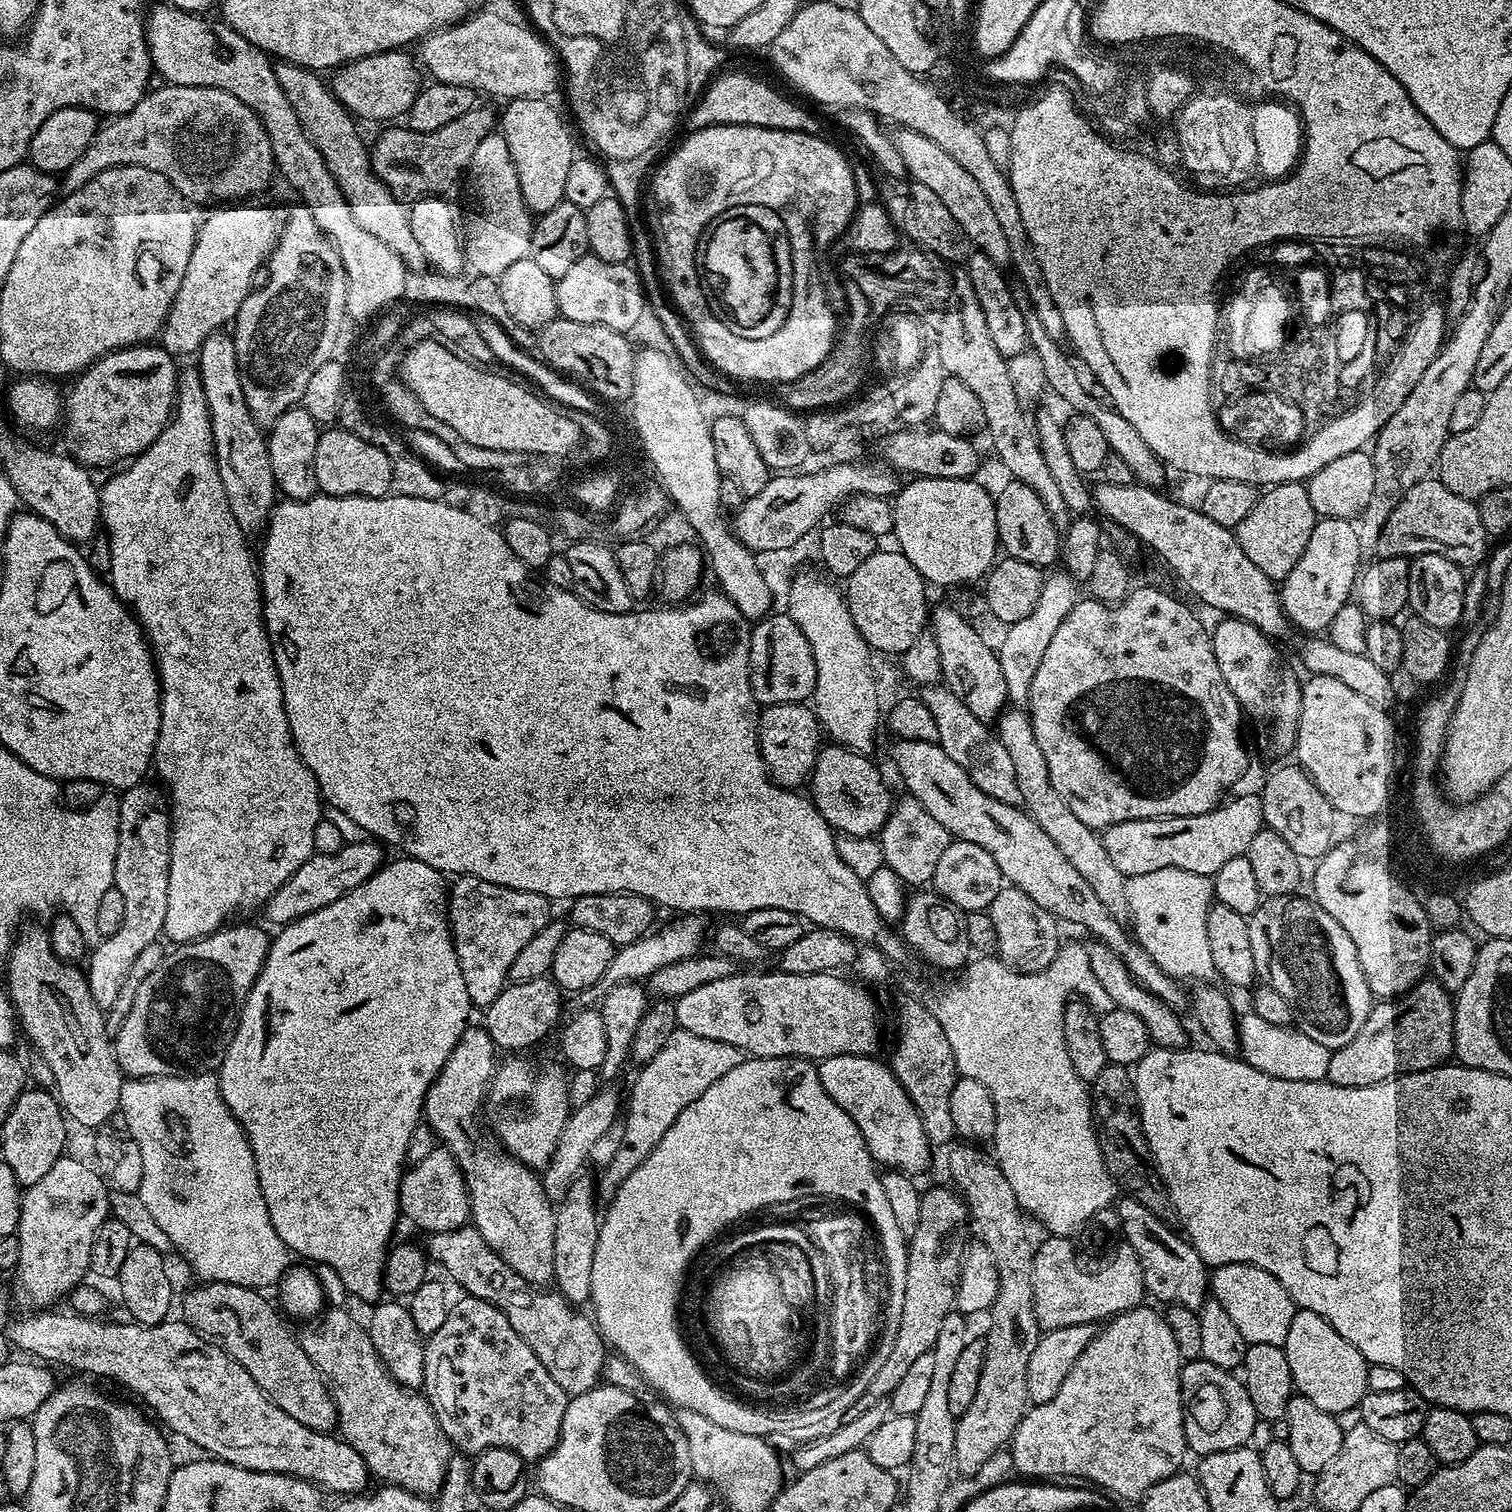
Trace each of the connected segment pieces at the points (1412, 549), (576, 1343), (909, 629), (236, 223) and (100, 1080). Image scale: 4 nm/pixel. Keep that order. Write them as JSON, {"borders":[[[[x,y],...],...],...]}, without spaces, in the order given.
{"borders":[[[[1429,478],[1410,486],[1402,502],[1394,506],[1390,518],[1386,518],[1382,526],[1375,555],[1380,558],[1413,558],[1422,554],[1440,554],[1458,565],[1476,566],[1485,559],[1490,548],[1488,543],[1490,537],[1482,526],[1482,518],[1478,518],[1476,504],[1446,490],[1439,478]]],[[[475,1226],[456,1228],[453,1232],[434,1232],[427,1237],[426,1252],[448,1271],[448,1276],[467,1295],[484,1299],[495,1308],[502,1310],[518,1330],[518,1334],[538,1354],[538,1362],[550,1370],[550,1378],[562,1386],[569,1397],[588,1392],[601,1383],[604,1376],[606,1341],[600,1329],[591,1319],[583,1316],[579,1307],[568,1303],[564,1296],[555,1290],[545,1290],[533,1286],[518,1275],[493,1248],[482,1238]]],[[[878,550],[870,554],[870,558],[866,558],[866,562],[862,562],[862,566],[858,566],[858,570],[854,570],[854,574],[846,578],[846,584],[848,584],[846,599],[850,618],[854,618],[854,626],[858,626],[858,634],[862,634],[869,648],[877,653],[903,654],[906,650],[910,650],[910,646],[914,646],[914,642],[918,642],[922,633],[926,631],[926,625],[930,620],[930,603],[928,604],[927,592],[929,589],[926,587],[924,576],[918,574],[910,558],[906,558],[899,550],[891,551]]],[[[218,206],[196,229],[196,245],[190,254],[190,266],[186,266],[186,278],[178,290],[172,309],[160,329],[159,343],[173,358],[199,353],[202,342],[212,332],[219,332],[224,323],[235,321],[242,302],[252,291],[254,272],[266,264],[269,256],[280,241],[284,229],[285,209],[280,208],[240,208],[244,206]]],[[[41,927],[22,928],[17,933],[4,971],[21,1031],[49,1063],[56,1084],[54,1092],[65,1115],[97,1129],[117,1115],[124,1075],[105,1028],[105,1013],[93,1001],[87,975],[77,968],[57,958],[47,931]]]]}

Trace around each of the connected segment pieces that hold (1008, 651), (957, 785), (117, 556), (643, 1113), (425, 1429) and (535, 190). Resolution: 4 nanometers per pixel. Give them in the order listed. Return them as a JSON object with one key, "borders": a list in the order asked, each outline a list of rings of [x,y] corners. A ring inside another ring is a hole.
{"borders":[[[[1057,570],[1053,576],[1045,575],[1038,606],[1034,606],[1034,610],[1030,610],[1030,615],[1022,618],[1022,622],[1014,622],[1003,629],[1004,637],[1000,640],[1000,648],[998,644],[998,655],[1002,666],[1002,678],[1006,678],[1006,694],[1011,707],[1027,709],[1030,682],[1034,682],[1034,673],[1042,663],[1046,646],[1050,646],[1058,626],[1062,626],[1062,618],[1070,614],[1070,610],[1077,602],[1076,588],[1078,588],[1078,581],[1063,570]]],[[[901,739],[895,743],[892,760],[908,787],[905,788],[907,795],[918,798],[928,813],[941,826],[946,826],[949,837],[974,842],[983,850],[988,850],[998,864],[1003,879],[1011,887],[1022,890],[1022,894],[1030,894],[1030,898],[1034,898],[1034,902],[1038,902],[1038,906],[1056,917],[1057,921],[1069,920],[1072,924],[1081,924],[1092,938],[1110,946],[1110,950],[1122,958],[1126,970],[1130,970],[1136,982],[1150,990],[1150,994],[1162,998],[1162,1002],[1177,1010],[1183,1009],[1183,1004],[1185,1007],[1186,992],[1184,996],[1180,989],[1181,981],[1167,976],[1158,962],[1154,962],[1154,958],[1150,958],[1144,947],[1130,935],[1129,929],[1116,920],[1106,906],[1102,906],[1102,902],[1098,902],[1098,894],[1090,890],[1086,878],[1070,866],[1062,850],[1054,846],[1050,834],[1038,827],[1023,807],[998,802],[998,798],[982,794],[982,790],[970,782],[970,774],[966,774],[966,770],[962,770],[962,766],[958,766],[958,762],[954,762],[954,758],[950,758],[950,754],[946,754],[939,744],[931,740]]],[[[195,367],[188,368],[179,373],[178,383],[176,386],[176,403],[172,419],[162,430],[162,434],[158,434],[158,438],[154,438],[154,442],[146,449],[145,452],[140,453],[135,457],[121,472],[116,472],[109,478],[105,484],[99,485],[100,489],[100,518],[103,527],[106,529],[108,537],[108,545],[110,546],[110,562],[108,563],[106,572],[110,574],[110,583],[112,591],[115,592],[117,598],[131,611],[132,615],[136,617],[140,627],[144,629],[144,635],[148,638],[148,643],[151,647],[153,657],[156,661],[156,671],[160,677],[160,729],[158,730],[158,742],[156,743],[156,755],[154,757],[154,772],[160,775],[159,783],[166,789],[167,799],[170,801],[170,815],[172,817],[172,845],[170,846],[170,886],[166,894],[166,922],[164,923],[163,935],[169,936],[173,941],[173,945],[179,946],[182,944],[189,944],[192,940],[201,940],[203,936],[208,936],[212,932],[218,932],[221,928],[229,923],[228,916],[232,916],[236,911],[248,912],[251,908],[259,909],[270,898],[270,894],[274,894],[274,890],[278,890],[278,886],[282,886],[288,879],[298,870],[298,866],[302,866],[311,856],[316,852],[314,846],[314,830],[318,826],[318,822],[322,819],[322,797],[320,794],[320,787],[314,778],[314,774],[310,770],[310,766],[306,766],[306,762],[302,762],[302,758],[298,754],[298,750],[292,741],[292,731],[288,725],[286,718],[286,706],[282,698],[282,686],[280,685],[280,675],[276,669],[274,662],[274,654],[272,653],[272,643],[268,637],[268,631],[264,625],[264,598],[260,594],[260,573],[258,571],[257,561],[254,559],[254,552],[248,549],[250,544],[249,537],[244,535],[244,531],[238,526],[238,522],[234,518],[234,510],[230,510],[230,502],[226,498],[226,486],[222,486],[222,474],[216,465],[216,448],[212,445],[212,426],[210,424],[210,410],[206,404],[206,394],[202,388],[199,371]]],[[[676,1027],[668,1036],[664,1046],[650,1061],[643,1063],[639,1069],[640,1074],[637,1076],[630,1096],[626,1098],[626,1107],[624,1115],[624,1126],[620,1140],[611,1156],[606,1170],[597,1177],[597,1197],[601,1203],[607,1204],[613,1200],[614,1194],[618,1188],[646,1160],[650,1153],[653,1152],[654,1146],[661,1141],[662,1135],[673,1125],[675,1118],[694,1100],[701,1097],[727,1071],[732,1070],[735,1066],[741,1065],[746,1059],[746,1054],[736,1046],[731,1046],[726,1042],[717,1042],[714,1039],[700,1038],[696,1034],[690,1034],[689,1031],[682,1031]]],[[[329,1307],[311,1326],[301,1328],[304,1328],[298,1332],[301,1348],[324,1376],[336,1405],[339,1435],[362,1454],[362,1462],[366,1462],[369,1473],[385,1485],[404,1488],[425,1498],[435,1497],[446,1478],[454,1445],[442,1430],[428,1397],[423,1391],[402,1386],[388,1373],[374,1350],[374,1342],[370,1342],[367,1327],[361,1321],[359,1324],[348,1310]]],[[[517,96],[509,99],[504,108],[504,116],[499,117],[499,131],[506,138],[506,146],[510,146],[510,158],[514,158],[514,170],[518,170],[518,184],[522,186],[522,196],[529,212],[543,214],[554,210],[554,206],[565,203],[564,191],[566,178],[570,171],[570,162],[576,159],[578,149],[572,145],[572,132],[564,125],[560,112],[547,99],[538,96]]]]}

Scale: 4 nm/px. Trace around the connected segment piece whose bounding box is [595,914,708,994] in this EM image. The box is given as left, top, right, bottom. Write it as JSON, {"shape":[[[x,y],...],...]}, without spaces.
{"shape":[[[680,914],[672,919],[676,920],[670,921],[665,928],[657,927],[649,931],[648,935],[617,947],[613,951],[610,966],[606,966],[606,974],[602,974],[602,978],[595,986],[595,991],[603,994],[619,984],[647,981],[648,977],[654,975],[662,966],[670,966],[674,962],[697,955],[701,949],[700,943],[704,940],[704,931],[708,928],[707,922],[704,921],[707,919],[700,914]]]}

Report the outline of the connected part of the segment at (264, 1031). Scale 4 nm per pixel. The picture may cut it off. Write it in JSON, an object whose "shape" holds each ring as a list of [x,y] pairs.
{"shape":[[[399,858],[391,864],[385,863],[373,876],[366,878],[362,886],[358,886],[352,892],[347,892],[338,902],[330,902],[330,906],[322,906],[322,910],[314,910],[305,916],[299,916],[294,922],[283,925],[279,929],[277,936],[271,937],[268,946],[268,957],[250,990],[250,994],[244,999],[244,1005],[240,1007],[240,1021],[236,1024],[236,1033],[232,1035],[230,1046],[222,1058],[218,1069],[218,1079],[220,1082],[220,1093],[230,1106],[234,1118],[244,1127],[246,1138],[250,1142],[250,1150],[254,1154],[254,1166],[258,1170],[258,1182],[262,1186],[262,1198],[266,1198],[266,1210],[270,1210],[270,1222],[274,1222],[274,1230],[278,1230],[278,1238],[288,1247],[289,1253],[305,1256],[313,1265],[325,1264],[335,1270],[342,1278],[346,1286],[349,1297],[360,1300],[372,1300],[376,1302],[381,1299],[380,1292],[384,1288],[384,1262],[388,1255],[388,1249],[393,1243],[392,1231],[396,1228],[396,1216],[401,1215],[400,1211],[400,1180],[406,1171],[406,1145],[410,1142],[410,1134],[414,1134],[414,1126],[421,1123],[424,1110],[424,1099],[428,1093],[428,1088],[438,1078],[442,1066],[450,1058],[456,1043],[460,1041],[460,1035],[465,1028],[469,1027],[468,1011],[473,1011],[474,1005],[470,994],[466,990],[466,981],[462,978],[462,966],[458,966],[458,954],[454,950],[452,941],[452,929],[448,927],[448,894],[449,885],[446,883],[445,873],[434,870],[434,866],[426,866],[426,862],[413,860],[411,858]]]}

